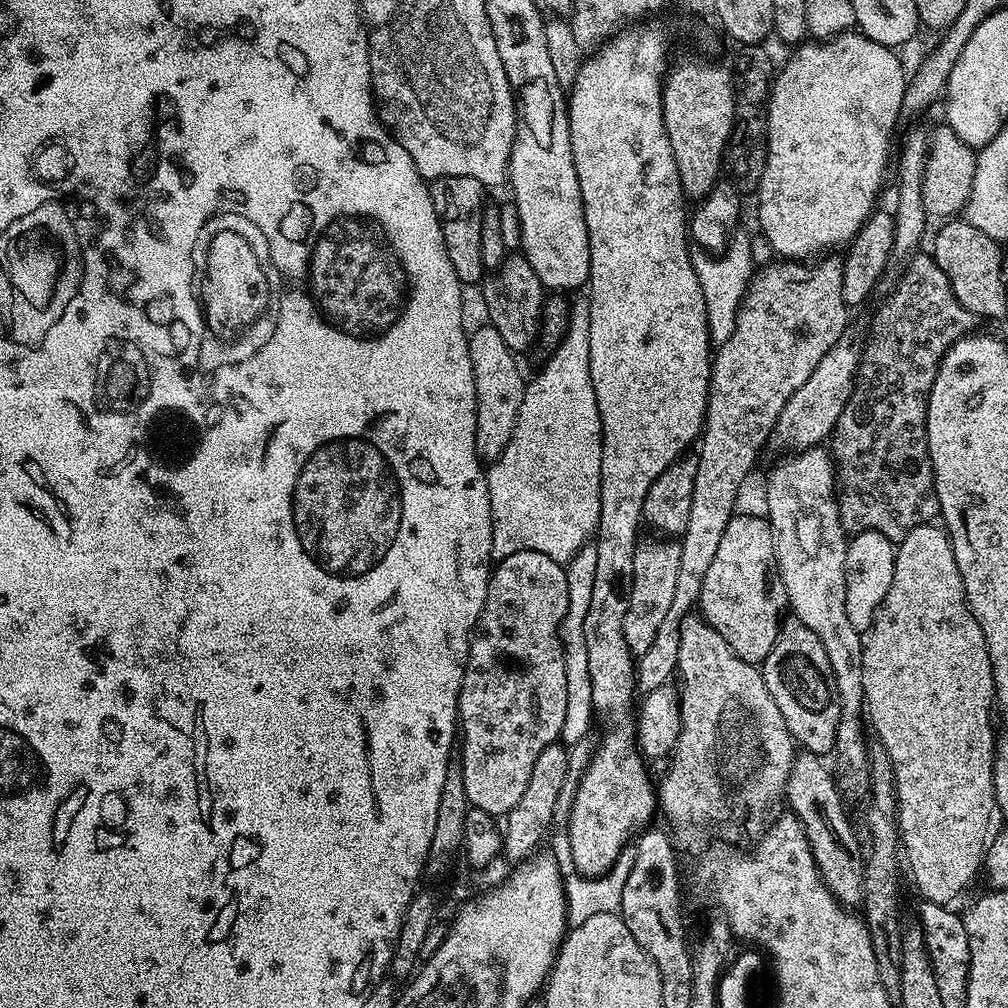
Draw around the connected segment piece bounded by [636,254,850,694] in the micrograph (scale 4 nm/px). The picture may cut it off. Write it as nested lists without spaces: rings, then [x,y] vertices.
[[[828,254],[815,262],[797,262],[781,259],[780,264],[768,264],[753,275],[748,284],[748,292],[740,304],[734,322],[734,334],[724,344],[715,349],[712,358],[712,381],[708,387],[708,409],[704,412],[704,430],[699,441],[694,474],[694,499],[690,502],[690,518],[686,522],[684,535],[679,537],[680,561],[678,562],[678,590],[670,602],[670,611],[658,626],[658,635],[650,650],[636,660],[636,686],[641,693],[658,690],[658,686],[669,683],[676,676],[678,666],[678,644],[680,624],[697,607],[702,590],[702,581],[710,571],[710,562],[718,554],[718,542],[733,518],[736,499],[740,487],[748,480],[764,443],[772,440],[778,414],[782,406],[790,402],[790,394],[814,374],[818,362],[826,358],[826,350],[842,338],[850,326],[850,309],[842,298],[842,270],[844,261],[839,255]]]

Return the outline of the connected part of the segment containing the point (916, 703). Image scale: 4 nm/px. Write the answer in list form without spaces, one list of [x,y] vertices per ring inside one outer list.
[[[935,523],[923,524],[896,544],[896,561],[894,562],[894,582],[890,582],[890,590],[880,604],[872,627],[866,633],[864,653],[862,654],[862,686],[864,687],[864,707],[866,720],[876,731],[878,739],[884,743],[888,751],[891,775],[894,777],[897,796],[897,818],[899,820],[899,843],[906,853],[906,868],[912,871],[912,880],[923,899],[930,904],[948,904],[971,882],[981,871],[984,862],[984,850],[990,839],[988,827],[992,824],[992,816],[996,812],[994,798],[994,782],[992,781],[992,749],[994,744],[994,724],[988,721],[988,708],[993,707],[996,686],[992,676],[991,660],[986,650],[986,638],[982,638],[982,630],[978,622],[974,622],[974,614],[970,614],[968,603],[964,597],[962,574],[958,574],[958,562],[954,562],[954,550],[948,540],[948,533]]]

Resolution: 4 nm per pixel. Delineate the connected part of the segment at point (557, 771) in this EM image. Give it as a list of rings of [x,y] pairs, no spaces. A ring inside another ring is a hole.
[[[563,743],[546,746],[546,750],[538,754],[534,768],[530,770],[526,794],[522,794],[522,798],[518,798],[518,806],[508,812],[508,829],[505,827],[502,832],[502,854],[511,861],[510,863],[521,863],[543,845],[540,843],[543,842],[544,835],[547,834],[548,828],[553,827],[554,805],[558,803],[558,794],[562,791],[562,782],[566,782],[567,773],[568,748]]]

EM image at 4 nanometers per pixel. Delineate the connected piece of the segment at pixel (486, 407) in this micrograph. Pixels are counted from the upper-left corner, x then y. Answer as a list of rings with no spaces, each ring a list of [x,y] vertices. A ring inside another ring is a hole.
[[[487,322],[481,324],[481,328],[471,329],[468,349],[476,379],[476,452],[481,461],[491,462],[506,450],[506,442],[514,434],[518,410],[524,401],[526,376],[520,373],[517,353],[502,342],[502,334]]]

